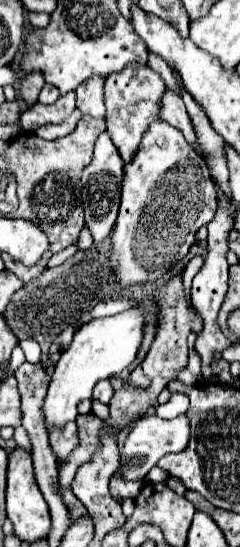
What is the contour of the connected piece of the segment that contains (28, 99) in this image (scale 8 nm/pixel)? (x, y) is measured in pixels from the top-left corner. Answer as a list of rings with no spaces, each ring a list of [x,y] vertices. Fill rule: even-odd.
[[[33,72],[33,74],[27,74],[19,80],[19,94],[23,98],[25,104],[35,104],[37,102],[37,96],[43,88],[43,76],[39,72]]]

